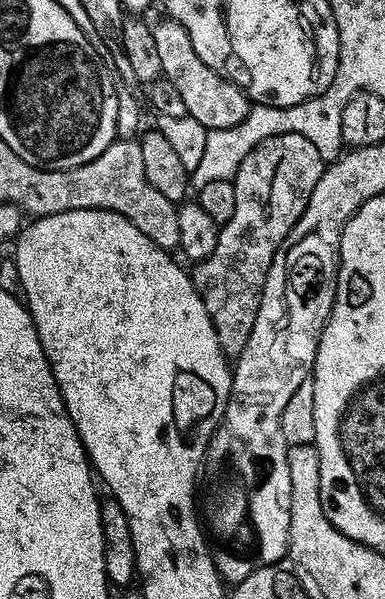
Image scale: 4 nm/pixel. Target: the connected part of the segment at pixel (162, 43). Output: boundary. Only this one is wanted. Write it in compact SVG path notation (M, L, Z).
M162 18L158 24L152 25L152 30L155 34L155 47L159 50L159 62L164 79L169 80L171 86L175 86L175 90L179 90L180 96L183 97L183 106L187 106L189 115L207 129L230 128L243 122L251 107L249 97L239 86L215 74L215 70L207 66L207 62L203 62L199 54L195 54L191 38L181 21Z

